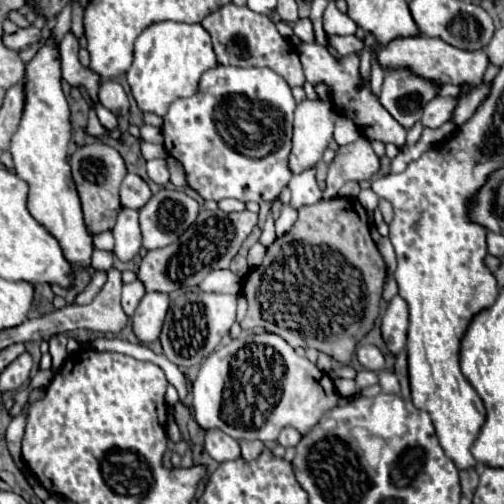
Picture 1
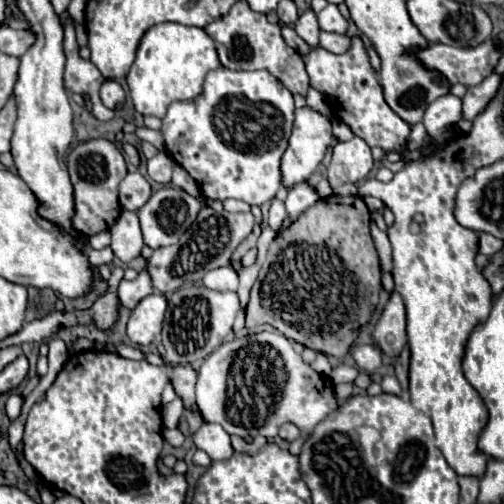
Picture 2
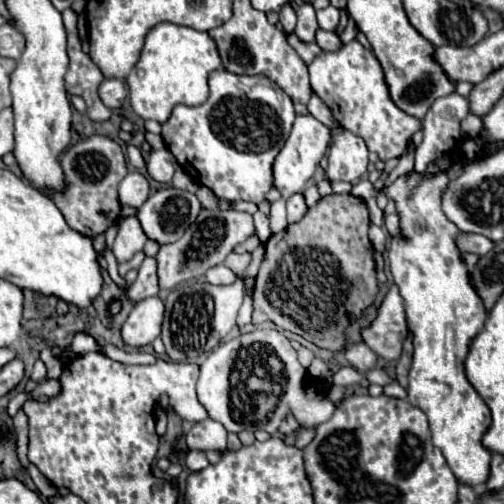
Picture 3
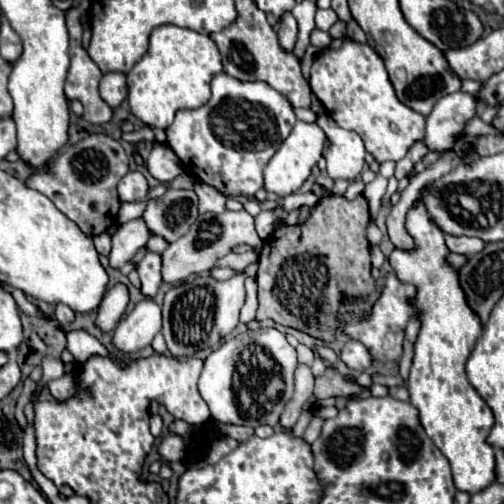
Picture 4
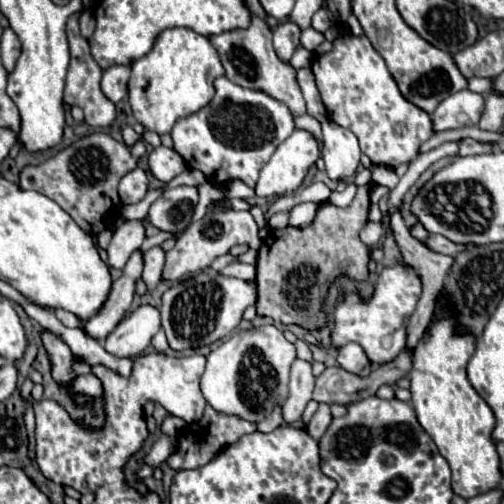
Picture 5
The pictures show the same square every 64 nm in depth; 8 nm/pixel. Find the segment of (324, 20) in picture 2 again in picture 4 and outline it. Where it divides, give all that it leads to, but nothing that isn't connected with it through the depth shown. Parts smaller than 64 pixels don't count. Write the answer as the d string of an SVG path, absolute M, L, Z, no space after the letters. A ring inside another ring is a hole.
M318 9L315 14L315 24L318 30L328 30L336 22L336 13L331 9Z

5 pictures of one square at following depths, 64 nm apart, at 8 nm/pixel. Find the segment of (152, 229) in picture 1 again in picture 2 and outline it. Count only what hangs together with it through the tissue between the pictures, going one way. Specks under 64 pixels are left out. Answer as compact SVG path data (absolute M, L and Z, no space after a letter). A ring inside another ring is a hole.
M164 186L162 190L154 192L150 196L150 200L138 210L138 218L140 218L140 226L142 226L142 234L144 234L144 242L150 248L160 248L160 246L170 246L174 244L188 228L190 224L196 220L198 210L200 210L200 200L190 196L188 192L180 190L180 188L172 188L172 186Z

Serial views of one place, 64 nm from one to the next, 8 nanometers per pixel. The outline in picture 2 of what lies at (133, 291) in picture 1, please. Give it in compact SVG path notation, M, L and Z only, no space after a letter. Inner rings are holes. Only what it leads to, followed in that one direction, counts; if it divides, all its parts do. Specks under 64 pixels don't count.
M146 268L138 274L136 280L132 280L132 282L120 280L120 284L118 284L118 296L126 308L134 308L142 298L146 298L152 292L154 292L154 288L152 288L152 280L150 280Z

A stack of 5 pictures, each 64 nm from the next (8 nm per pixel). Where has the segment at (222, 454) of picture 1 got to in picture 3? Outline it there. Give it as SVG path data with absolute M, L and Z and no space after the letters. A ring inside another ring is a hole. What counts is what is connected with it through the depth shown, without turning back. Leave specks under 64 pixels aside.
M202 420L186 434L188 450L218 450L226 452L226 428L214 420Z

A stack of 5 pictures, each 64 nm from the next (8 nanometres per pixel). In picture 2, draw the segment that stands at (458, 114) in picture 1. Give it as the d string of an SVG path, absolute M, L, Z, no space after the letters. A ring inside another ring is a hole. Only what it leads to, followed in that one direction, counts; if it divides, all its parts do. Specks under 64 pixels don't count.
M492 72L488 78L484 78L484 82L480 82L478 86L468 88L464 100L464 118L474 120L492 100L492 96L496 96L496 88L500 88L500 74Z

